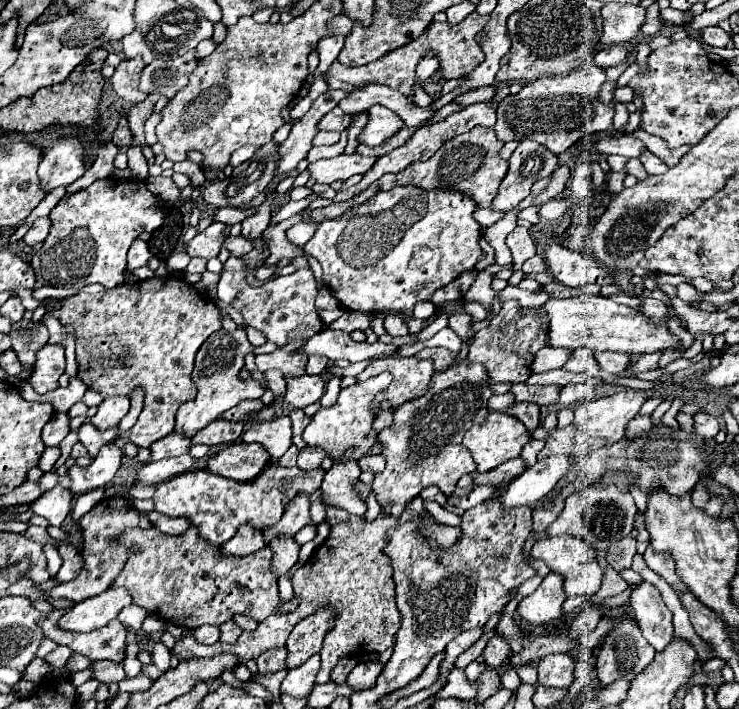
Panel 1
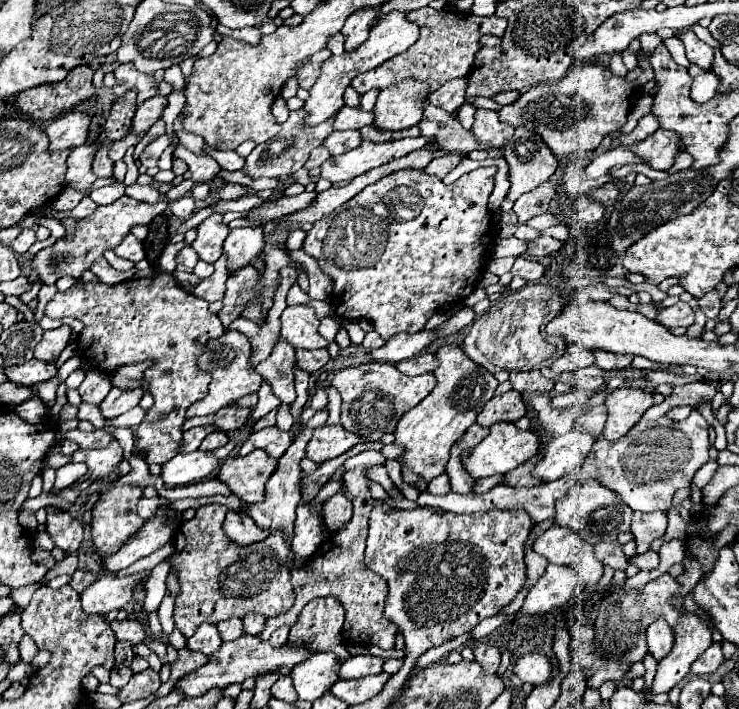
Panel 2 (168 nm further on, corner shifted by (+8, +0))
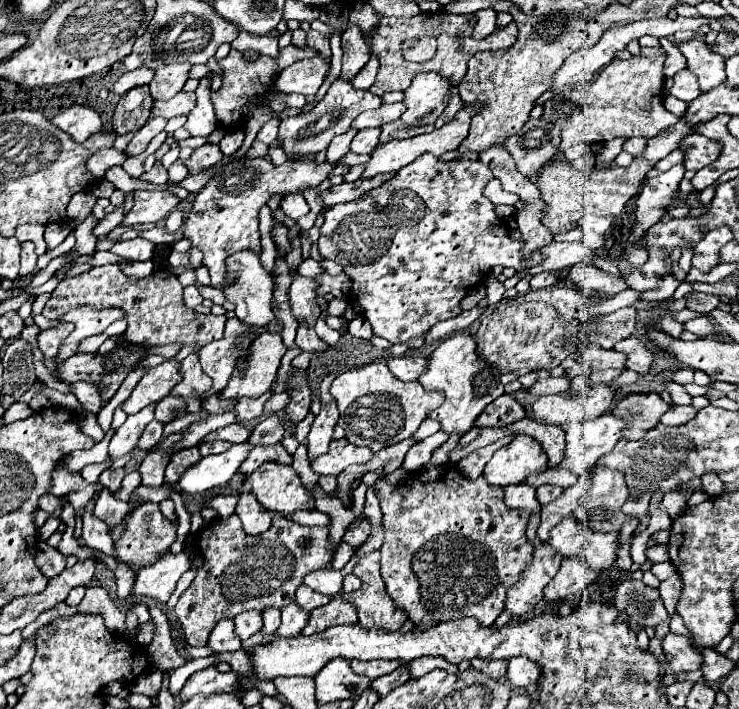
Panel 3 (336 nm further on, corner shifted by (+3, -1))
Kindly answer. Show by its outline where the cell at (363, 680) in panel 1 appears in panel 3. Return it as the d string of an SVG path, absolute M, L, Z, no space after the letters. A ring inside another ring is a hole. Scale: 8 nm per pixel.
M351 661L351 669L357 675L369 677L371 681L377 679L377 677L383 677L383 675L391 673L399 665L401 665L401 661Z

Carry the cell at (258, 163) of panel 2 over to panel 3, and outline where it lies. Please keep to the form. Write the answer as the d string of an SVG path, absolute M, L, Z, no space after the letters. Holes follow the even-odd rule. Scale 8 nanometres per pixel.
M335 79L329 85L327 95L321 99L321 103L313 111L295 115L295 117L287 117L281 121L281 125L279 125L279 139L283 141L281 145L287 153L287 157L311 157L311 155L327 149L327 145L331 143L333 137L347 133L359 113L369 111L369 109L379 109L381 103L383 103L381 97L377 97L369 91L355 89L351 83L347 83L343 79Z

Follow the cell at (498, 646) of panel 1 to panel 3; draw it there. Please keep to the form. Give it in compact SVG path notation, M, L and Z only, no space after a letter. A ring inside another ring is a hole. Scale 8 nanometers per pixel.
M475 659L471 661L471 667L485 673L491 679L503 679L507 673L507 661L487 661L487 659Z

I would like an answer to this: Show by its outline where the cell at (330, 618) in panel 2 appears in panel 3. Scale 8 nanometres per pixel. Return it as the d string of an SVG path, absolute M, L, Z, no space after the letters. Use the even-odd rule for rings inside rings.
M339 595L333 597L327 605L313 609L309 623L301 631L303 635L313 635L319 631L325 631L335 625L347 625L347 623L357 623L357 609L355 605L343 601Z

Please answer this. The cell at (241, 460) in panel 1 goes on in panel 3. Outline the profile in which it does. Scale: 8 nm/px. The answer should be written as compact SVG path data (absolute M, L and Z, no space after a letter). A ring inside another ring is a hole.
M261 465L247 483L267 511L291 515L295 511L315 511L313 495L303 487L291 465Z

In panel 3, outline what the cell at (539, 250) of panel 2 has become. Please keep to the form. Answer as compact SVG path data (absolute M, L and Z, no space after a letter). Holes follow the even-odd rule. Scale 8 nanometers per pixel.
M427 153L419 157L419 161L397 171L397 175L375 189L375 193L325 211L325 223L321 225L321 239L317 243L319 251L325 259L343 265L343 271L353 281L349 297L361 307L363 317L371 323L377 337L391 343L421 347L435 323L461 313L461 299L473 287L481 285L495 265L521 271L543 261L539 253L529 259L521 253L521 243L509 237L507 225L495 215L491 201L483 197L483 187L491 179L491 169L481 161L461 159L445 163Z

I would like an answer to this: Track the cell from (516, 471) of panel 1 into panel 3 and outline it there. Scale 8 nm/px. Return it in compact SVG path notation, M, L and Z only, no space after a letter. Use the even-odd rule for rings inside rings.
M541 485L541 487L537 487L537 499L543 505L555 501L561 493L563 493L563 489L561 487L555 487L555 485Z

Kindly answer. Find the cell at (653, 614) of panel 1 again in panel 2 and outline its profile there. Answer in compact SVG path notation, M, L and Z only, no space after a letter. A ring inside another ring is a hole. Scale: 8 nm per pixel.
M662 616L646 628L646 642L648 642L648 652L656 660L660 660L660 656L666 656L666 652L670 652L672 642L674 642L674 634Z

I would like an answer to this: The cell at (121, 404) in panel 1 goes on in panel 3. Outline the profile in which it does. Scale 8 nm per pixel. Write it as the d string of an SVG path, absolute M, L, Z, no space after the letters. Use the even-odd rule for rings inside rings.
M169 359L145 373L145 377L137 383L131 397L121 405L125 413L139 413L143 407L161 401L171 393L171 389L183 379L179 373L179 361Z

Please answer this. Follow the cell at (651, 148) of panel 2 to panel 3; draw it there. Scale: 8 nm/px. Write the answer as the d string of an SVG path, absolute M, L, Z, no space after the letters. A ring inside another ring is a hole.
M693 133L691 137L687 137L687 141L683 141L681 149L685 151L683 165L687 165L687 169L691 169L691 171L699 171L699 169L711 165L713 161L719 159L719 153L721 153L721 145L713 139L703 137L701 133Z

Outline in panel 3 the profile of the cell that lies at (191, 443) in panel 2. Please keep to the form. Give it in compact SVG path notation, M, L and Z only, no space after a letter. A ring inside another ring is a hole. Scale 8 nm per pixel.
M239 423L229 425L227 429L219 429L215 433L211 433L211 437L205 437L205 441L229 441L229 443L247 443L251 431Z

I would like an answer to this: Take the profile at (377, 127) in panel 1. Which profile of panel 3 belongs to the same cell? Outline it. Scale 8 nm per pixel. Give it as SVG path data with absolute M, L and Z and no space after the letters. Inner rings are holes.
M419 73L411 87L405 91L407 111L403 113L405 125L429 125L445 111L453 85L439 73Z

